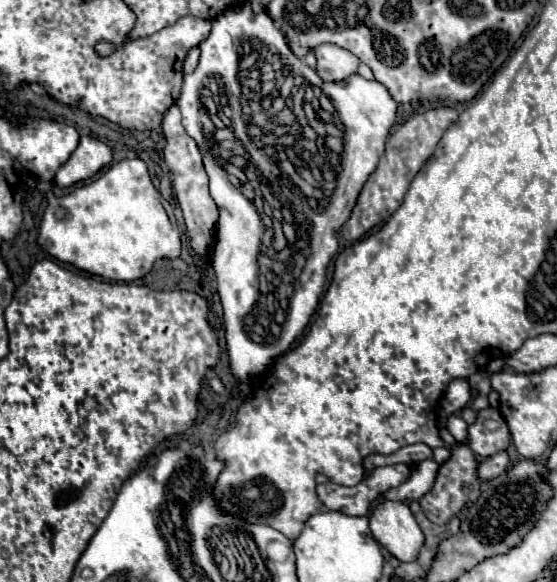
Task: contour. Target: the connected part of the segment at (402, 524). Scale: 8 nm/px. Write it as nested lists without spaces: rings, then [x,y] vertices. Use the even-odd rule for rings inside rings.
[[[379,502],[369,516],[369,526],[375,540],[403,562],[415,558],[423,546],[423,532],[405,502]]]

